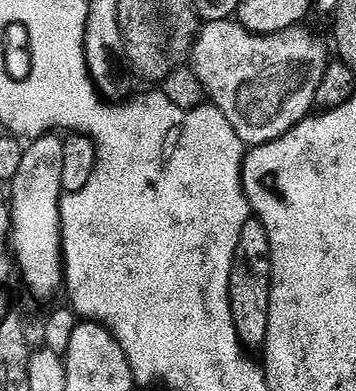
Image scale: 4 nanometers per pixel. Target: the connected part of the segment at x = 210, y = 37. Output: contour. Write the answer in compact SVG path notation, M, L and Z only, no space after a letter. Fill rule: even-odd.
M210 20L197 31L190 67L202 82L211 107L226 114L245 146L268 144L307 120L316 103L318 82L328 69L330 52L308 40L302 26L273 36L247 32L235 20Z

